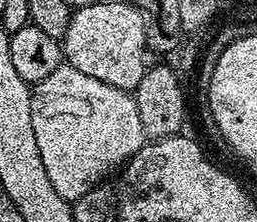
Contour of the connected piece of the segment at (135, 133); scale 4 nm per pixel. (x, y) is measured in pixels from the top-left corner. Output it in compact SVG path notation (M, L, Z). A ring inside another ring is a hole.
M65 64L58 66L52 76L33 87L32 132L36 132L40 160L44 160L44 168L48 171L48 180L52 180L52 188L56 188L56 192L60 192L60 196L64 196L64 200L72 204L125 166L130 157L147 141L133 93L112 88L112 84L104 84L104 80L84 76L84 72L76 72L76 68Z

